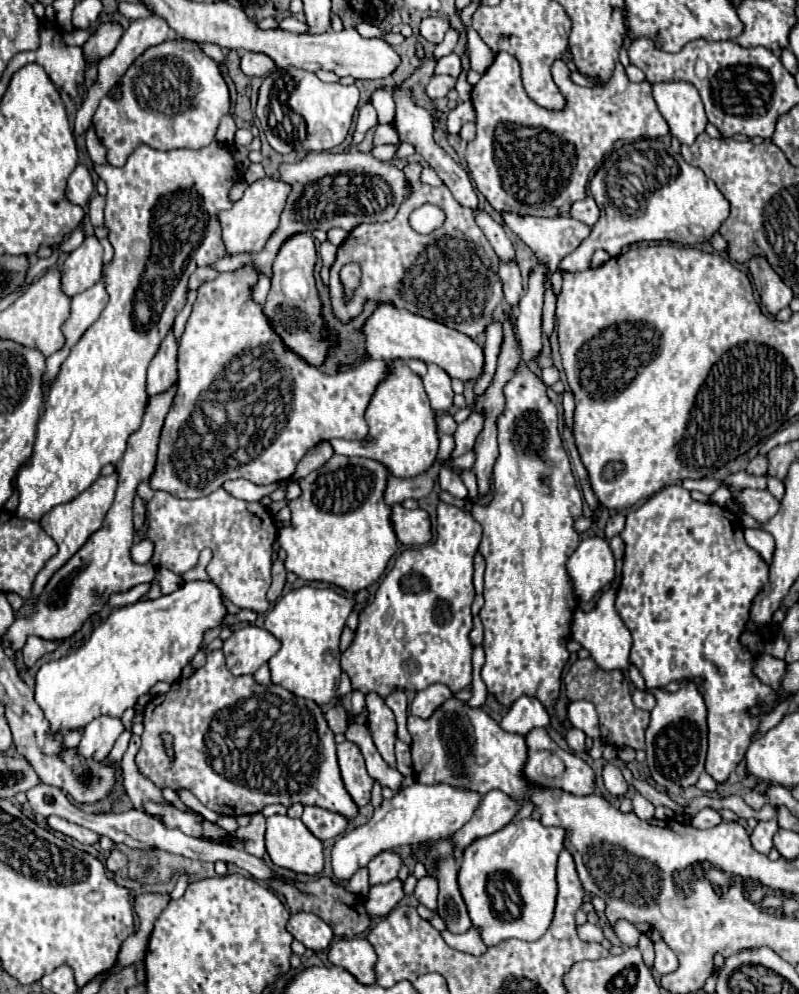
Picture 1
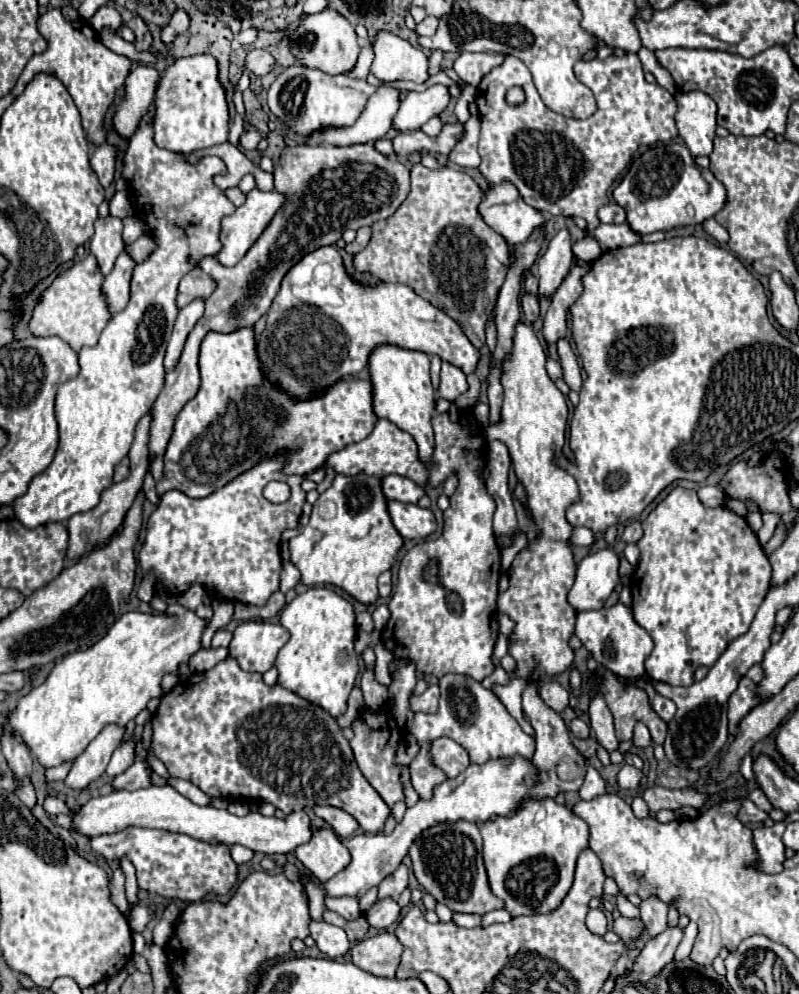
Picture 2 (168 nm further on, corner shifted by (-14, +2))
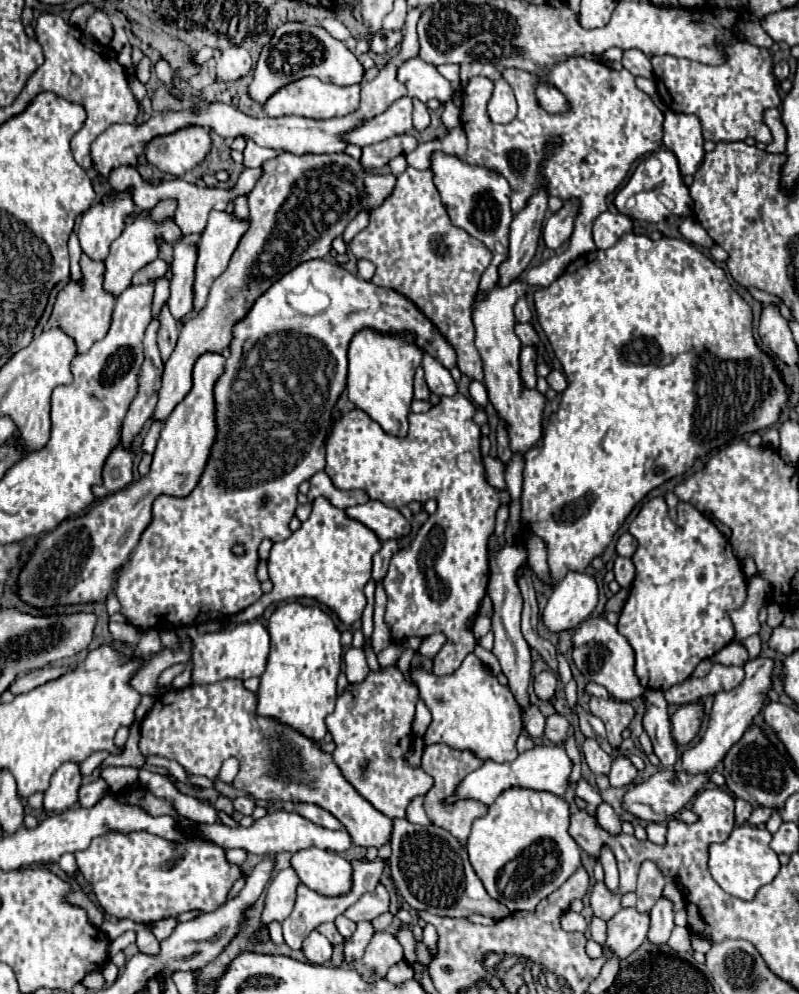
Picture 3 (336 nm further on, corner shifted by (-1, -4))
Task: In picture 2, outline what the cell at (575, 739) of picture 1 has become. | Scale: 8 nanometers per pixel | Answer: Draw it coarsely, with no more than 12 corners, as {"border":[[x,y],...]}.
{"border":[[573,719],[569,729],[577,739],[591,735],[589,725]]}

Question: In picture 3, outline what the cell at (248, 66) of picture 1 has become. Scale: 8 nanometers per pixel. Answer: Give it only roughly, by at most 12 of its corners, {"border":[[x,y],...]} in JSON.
{"border":[[230,47],[214,57],[218,81],[236,81],[252,69],[250,53]]}

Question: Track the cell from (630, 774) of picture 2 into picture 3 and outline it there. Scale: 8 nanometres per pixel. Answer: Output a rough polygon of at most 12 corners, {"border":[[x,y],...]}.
{"border":[[624,755],[612,761],[610,785],[632,783],[638,771]]}

